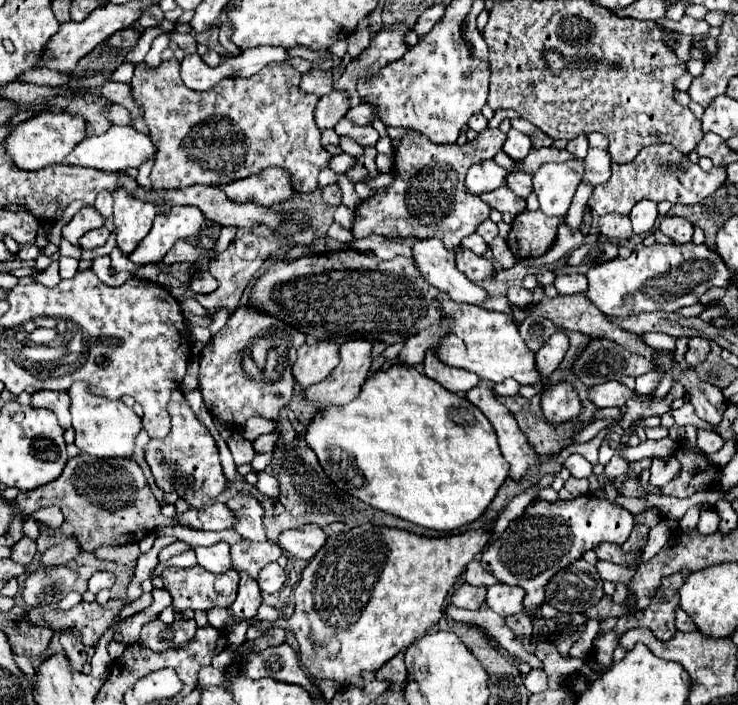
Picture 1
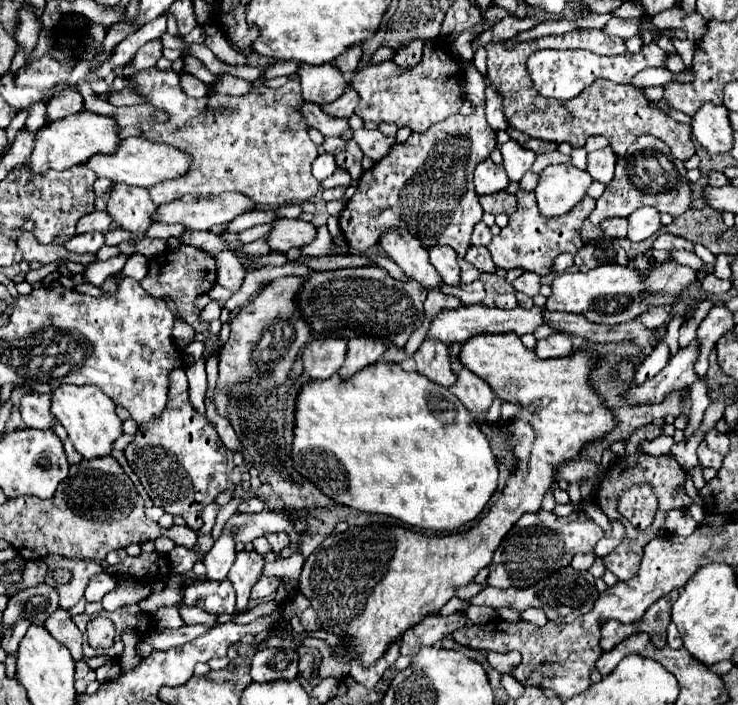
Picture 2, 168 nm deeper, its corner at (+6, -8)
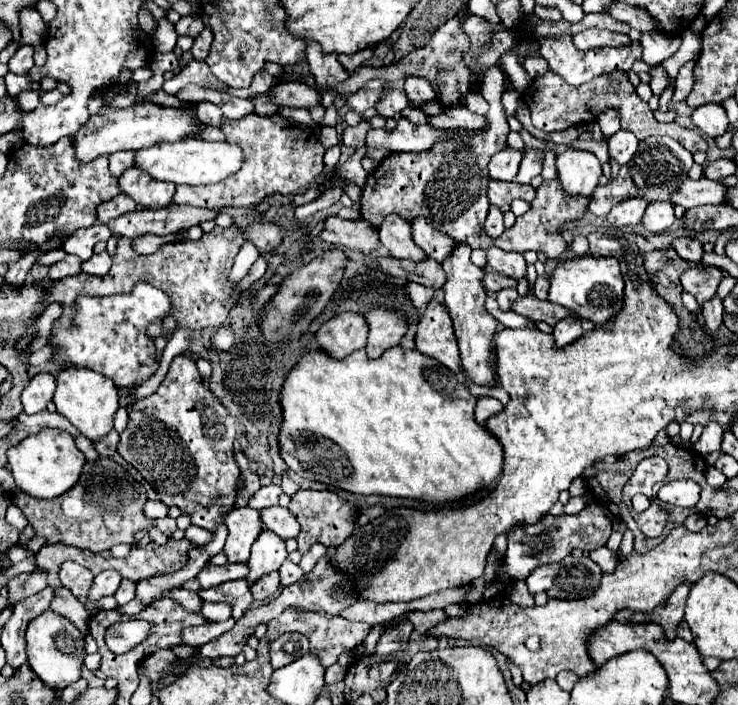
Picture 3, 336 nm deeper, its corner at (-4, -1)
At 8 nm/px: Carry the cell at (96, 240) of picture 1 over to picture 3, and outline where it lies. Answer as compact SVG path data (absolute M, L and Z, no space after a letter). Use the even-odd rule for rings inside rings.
M95 223L87 229L77 229L65 243L63 243L63 249L67 253L73 253L77 255L79 259L87 261L91 255L93 255L93 245L99 243L99 241L107 241L113 233L107 229L107 225L103 223Z

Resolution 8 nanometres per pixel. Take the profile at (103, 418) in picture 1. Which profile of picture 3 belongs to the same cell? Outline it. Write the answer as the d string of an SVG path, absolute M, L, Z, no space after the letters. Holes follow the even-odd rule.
M65 367L57 375L53 403L57 405L57 411L63 417L67 417L81 435L85 435L91 441L99 441L99 437L107 437L107 433L111 433L113 429L115 413L119 409L119 395L115 383L109 377L103 377L91 369Z

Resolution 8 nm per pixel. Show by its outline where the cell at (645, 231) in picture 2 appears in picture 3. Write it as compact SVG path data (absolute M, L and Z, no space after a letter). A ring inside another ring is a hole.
M655 201L655 203L647 205L645 215L643 215L643 227L649 233L663 233L673 223L675 223L675 215L673 215L673 205L671 203Z

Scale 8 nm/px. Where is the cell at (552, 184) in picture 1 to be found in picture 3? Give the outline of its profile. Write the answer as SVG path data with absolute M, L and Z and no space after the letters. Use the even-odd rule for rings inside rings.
M565 149L557 155L557 173L561 189L569 197L591 197L603 171L593 153Z

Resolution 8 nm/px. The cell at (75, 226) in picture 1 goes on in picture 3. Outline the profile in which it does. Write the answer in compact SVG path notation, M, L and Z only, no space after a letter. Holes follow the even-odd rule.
M121 193L121 195L113 197L111 201L107 201L107 203L103 203L103 205L97 207L97 221L99 223L107 223L107 221L111 221L115 217L121 217L123 213L131 213L135 209L137 209L135 201L131 197L127 197L127 195Z

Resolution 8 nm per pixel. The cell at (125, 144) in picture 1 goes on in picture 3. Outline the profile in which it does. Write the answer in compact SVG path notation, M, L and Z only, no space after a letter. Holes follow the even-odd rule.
M163 141L163 145L151 145L151 149L139 149L135 151L135 167L143 169L157 181L171 181L171 183L189 183L189 185L209 185L223 181L231 173L235 173L241 167L243 153L237 145L225 143L225 141Z

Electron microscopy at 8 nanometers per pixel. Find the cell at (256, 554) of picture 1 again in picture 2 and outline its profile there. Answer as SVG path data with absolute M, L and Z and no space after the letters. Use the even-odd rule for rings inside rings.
M295 552L289 560L279 558L277 562L267 562L263 575L283 576L283 578L291 578L291 580L298 581L303 564L305 564L305 556L301 552Z

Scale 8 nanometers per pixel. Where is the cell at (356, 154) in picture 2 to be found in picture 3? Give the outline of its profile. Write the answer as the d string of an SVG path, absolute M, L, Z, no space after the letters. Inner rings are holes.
M361 121L357 127L345 125L345 129L343 129L343 145L351 147L351 149L365 147L365 137L367 137L369 129L371 129L371 125L367 121Z

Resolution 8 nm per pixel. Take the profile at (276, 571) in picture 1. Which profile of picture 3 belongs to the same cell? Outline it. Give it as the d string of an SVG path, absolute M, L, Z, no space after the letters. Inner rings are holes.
M269 573L265 577L261 577L259 581L255 581L255 585L251 585L251 593L253 599L271 599L277 595L279 591L279 573Z

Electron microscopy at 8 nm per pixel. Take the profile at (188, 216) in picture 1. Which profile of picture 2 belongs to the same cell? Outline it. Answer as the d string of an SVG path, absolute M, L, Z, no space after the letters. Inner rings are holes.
M115 256L115 258L109 258L109 260L105 260L105 262L97 260L97 262L89 264L89 266L83 270L83 278L85 278L89 284L93 284L93 286L101 286L107 276L117 274L117 272L125 266L125 260L127 260L127 256Z

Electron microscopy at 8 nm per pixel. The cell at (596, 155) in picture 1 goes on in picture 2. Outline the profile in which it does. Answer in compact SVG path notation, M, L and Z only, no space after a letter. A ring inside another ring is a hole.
M611 146L591 152L589 154L589 168L587 172L593 176L593 180L601 182L601 184L609 184L609 180L613 178L613 170L617 164L617 154L613 152Z

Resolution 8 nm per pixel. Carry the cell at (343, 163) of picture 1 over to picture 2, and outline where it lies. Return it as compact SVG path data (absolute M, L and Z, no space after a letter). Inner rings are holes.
M325 152L325 154L317 156L317 160L313 162L313 176L315 176L319 182L323 182L327 176L331 176L331 174L335 172L335 168L337 168L335 156Z

